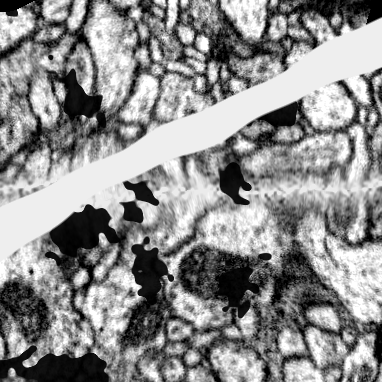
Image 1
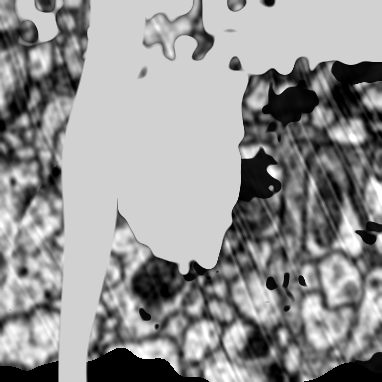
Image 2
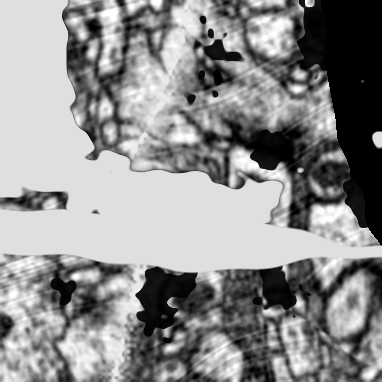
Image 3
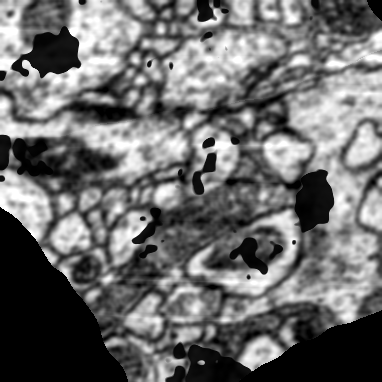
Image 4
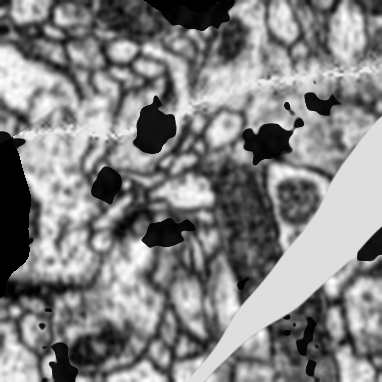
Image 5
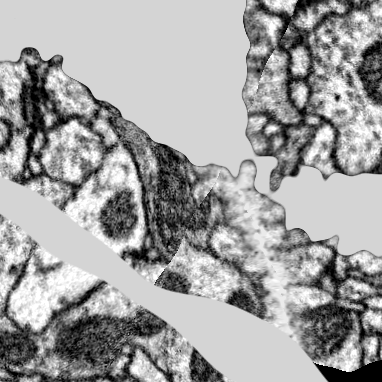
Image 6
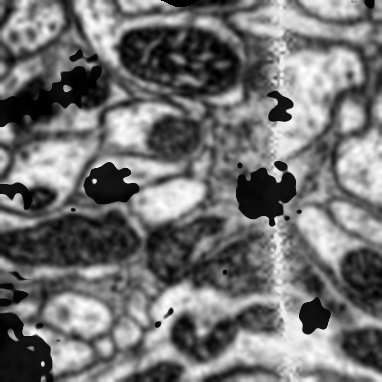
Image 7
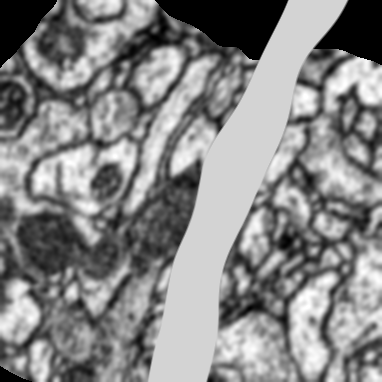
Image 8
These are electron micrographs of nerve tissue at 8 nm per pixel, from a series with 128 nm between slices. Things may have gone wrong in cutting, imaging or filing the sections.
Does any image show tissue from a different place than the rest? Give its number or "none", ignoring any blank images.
7

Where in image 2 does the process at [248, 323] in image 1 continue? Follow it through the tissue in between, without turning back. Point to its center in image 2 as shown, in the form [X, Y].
[261, 250]

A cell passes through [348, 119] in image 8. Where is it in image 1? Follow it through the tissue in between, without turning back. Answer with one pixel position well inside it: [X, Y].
[198, 378]

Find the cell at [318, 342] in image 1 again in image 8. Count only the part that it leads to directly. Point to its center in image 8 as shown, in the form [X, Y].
[113, 114]

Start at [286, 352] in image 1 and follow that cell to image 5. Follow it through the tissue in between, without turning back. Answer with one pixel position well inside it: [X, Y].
[335, 322]

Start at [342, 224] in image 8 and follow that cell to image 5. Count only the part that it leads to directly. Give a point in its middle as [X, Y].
[189, 190]

